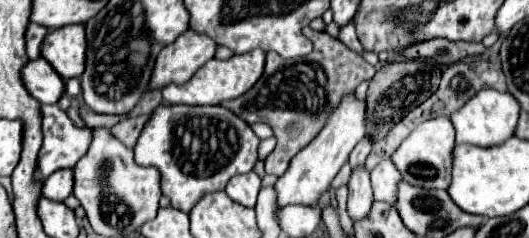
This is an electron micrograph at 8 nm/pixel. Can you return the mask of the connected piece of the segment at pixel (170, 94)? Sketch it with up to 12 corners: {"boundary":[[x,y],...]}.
{"boundary":[[264,50],[206,62],[164,102],[220,104],[242,96],[264,72]]}

